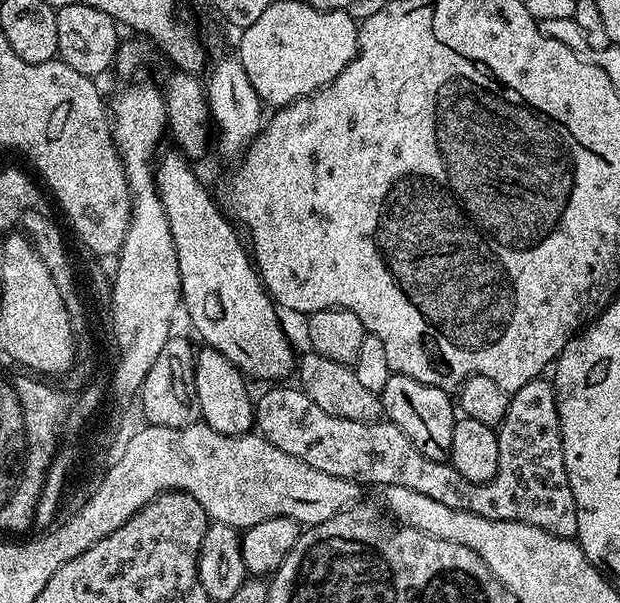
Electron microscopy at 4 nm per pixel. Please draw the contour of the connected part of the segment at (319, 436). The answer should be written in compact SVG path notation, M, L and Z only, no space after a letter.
M540 378L525 382L521 390L510 397L507 405L507 416L498 425L499 433L499 469L489 482L478 484L469 482L457 474L450 462L425 458L409 438L396 424L390 422L353 422L349 418L337 418L333 414L325 414L309 394L305 394L298 386L271 386L263 397L254 401L255 428L258 435L264 436L277 450L285 450L285 454L293 454L293 458L301 458L313 470L325 470L325 474L333 474L337 478L354 480L360 486L380 484L386 486L405 486L408 490L417 490L417 494L426 494L445 506L453 506L453 510L469 510L473 514L481 514L481 518L494 520L516 520L529 526L537 526L549 534L575 536L577 530L577 510L573 490L569 486L569 474L565 470L565 454L563 439L559 425L559 411L555 401L555 386L550 379Z

